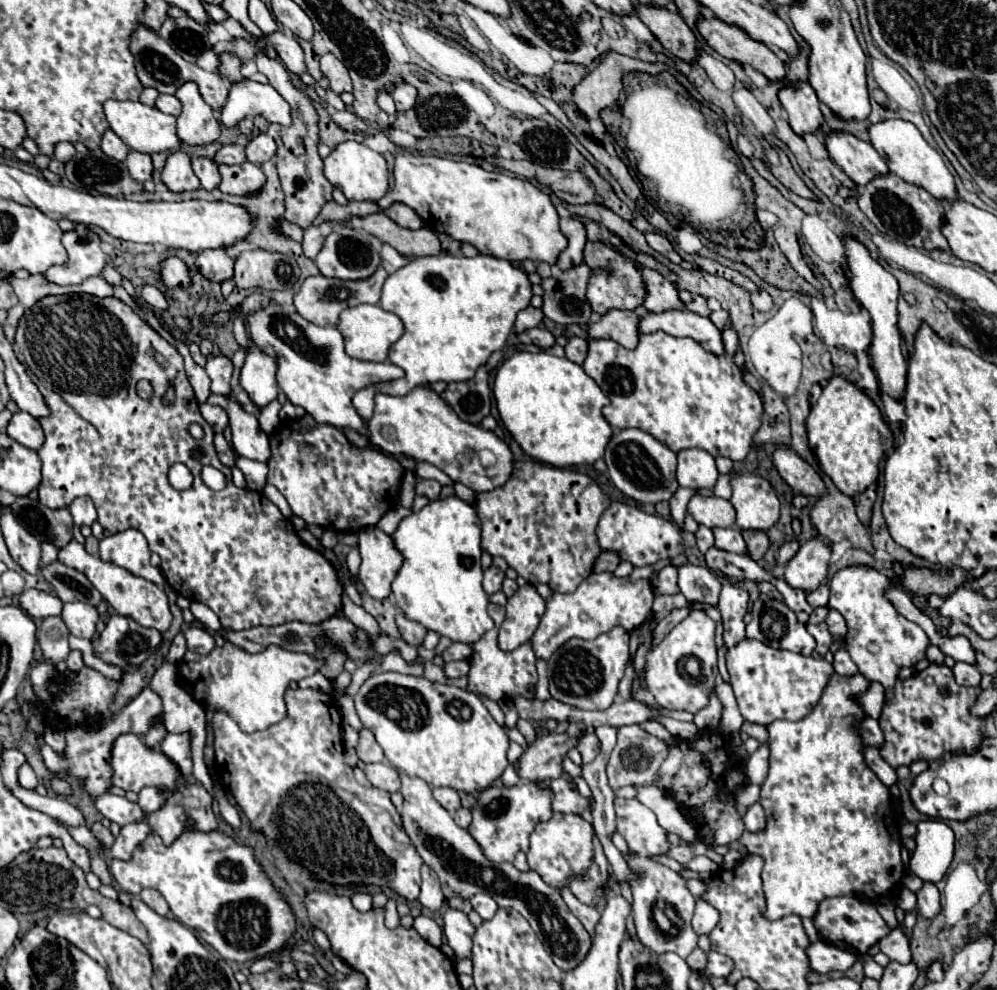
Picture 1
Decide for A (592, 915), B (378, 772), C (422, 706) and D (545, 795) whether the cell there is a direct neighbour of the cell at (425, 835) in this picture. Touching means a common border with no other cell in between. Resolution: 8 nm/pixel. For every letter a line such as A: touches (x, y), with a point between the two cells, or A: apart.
A: touches (573, 913)
B: touches (400, 781)
C: touches (417, 777)
D: touches (483, 850)

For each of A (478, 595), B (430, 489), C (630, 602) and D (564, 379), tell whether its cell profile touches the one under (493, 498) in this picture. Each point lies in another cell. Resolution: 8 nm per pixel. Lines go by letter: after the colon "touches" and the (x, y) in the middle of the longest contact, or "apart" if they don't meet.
A: touches (481, 527)
B: apart
C: touches (573, 590)
D: touches (554, 465)

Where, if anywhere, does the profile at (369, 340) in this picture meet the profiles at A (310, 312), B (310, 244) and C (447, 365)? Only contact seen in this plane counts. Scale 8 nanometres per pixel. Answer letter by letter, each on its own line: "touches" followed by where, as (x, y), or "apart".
A: touches (352, 307)
B: apart
C: touches (403, 327)

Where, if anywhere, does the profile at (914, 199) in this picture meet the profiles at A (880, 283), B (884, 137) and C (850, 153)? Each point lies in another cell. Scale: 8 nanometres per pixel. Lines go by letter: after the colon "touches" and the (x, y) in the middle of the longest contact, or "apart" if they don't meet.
A: apart
B: touches (913, 184)
C: touches (873, 177)

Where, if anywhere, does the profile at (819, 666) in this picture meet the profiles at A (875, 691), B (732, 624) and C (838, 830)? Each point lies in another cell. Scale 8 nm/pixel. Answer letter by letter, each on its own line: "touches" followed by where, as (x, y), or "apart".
A: apart
B: touches (737, 642)
C: touches (811, 710)

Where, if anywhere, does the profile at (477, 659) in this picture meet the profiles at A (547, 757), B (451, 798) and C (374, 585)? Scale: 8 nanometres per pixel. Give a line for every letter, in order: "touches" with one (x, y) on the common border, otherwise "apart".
A: apart
B: apart
C: apart

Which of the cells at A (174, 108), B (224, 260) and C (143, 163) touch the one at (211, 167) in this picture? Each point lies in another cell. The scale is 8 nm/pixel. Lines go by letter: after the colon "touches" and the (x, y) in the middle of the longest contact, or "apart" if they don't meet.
A: apart
B: apart
C: apart

